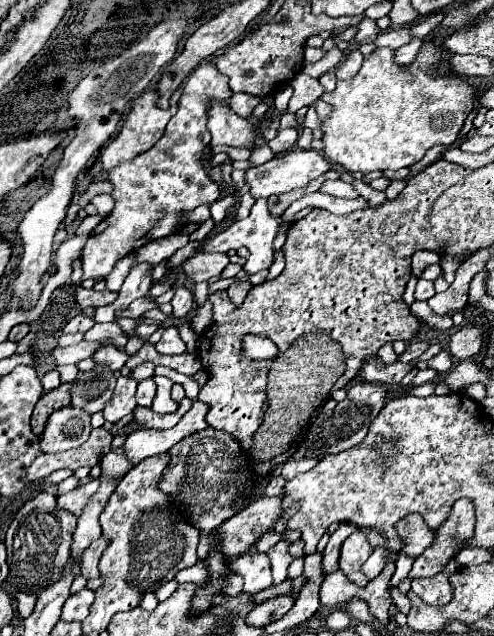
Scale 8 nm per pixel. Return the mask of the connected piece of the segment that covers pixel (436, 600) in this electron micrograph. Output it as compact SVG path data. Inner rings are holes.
M449 561L449 565L429 579L413 579L411 589L427 603L427 605L445 605L453 597L453 589L449 583L449 577L457 571L457 563Z

